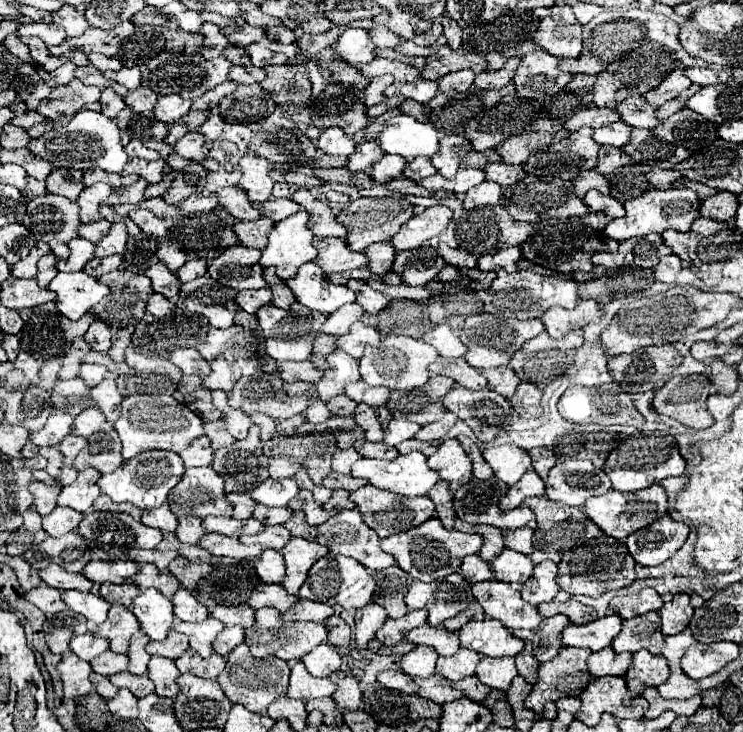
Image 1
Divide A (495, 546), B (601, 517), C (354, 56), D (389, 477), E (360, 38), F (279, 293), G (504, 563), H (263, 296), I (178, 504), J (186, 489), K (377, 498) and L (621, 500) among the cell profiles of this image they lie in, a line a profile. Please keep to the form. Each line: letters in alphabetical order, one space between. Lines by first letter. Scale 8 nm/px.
A
B L
C E
D
F
G
H
I J
K

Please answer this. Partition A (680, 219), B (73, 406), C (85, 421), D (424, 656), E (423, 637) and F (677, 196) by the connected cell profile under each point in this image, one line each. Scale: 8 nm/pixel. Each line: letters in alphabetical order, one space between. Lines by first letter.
A F
B
C
D
E

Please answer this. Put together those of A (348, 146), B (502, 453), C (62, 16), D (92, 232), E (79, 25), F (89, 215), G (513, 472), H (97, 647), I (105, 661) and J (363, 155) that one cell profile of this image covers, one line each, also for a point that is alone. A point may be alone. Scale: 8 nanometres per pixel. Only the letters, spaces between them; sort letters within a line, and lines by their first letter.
A
B G
C E
D
F
H
I
J

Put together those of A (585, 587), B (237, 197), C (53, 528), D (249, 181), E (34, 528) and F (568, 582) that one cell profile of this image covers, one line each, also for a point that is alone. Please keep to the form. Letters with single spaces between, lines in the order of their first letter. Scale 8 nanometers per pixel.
A F
B
C
D
E

